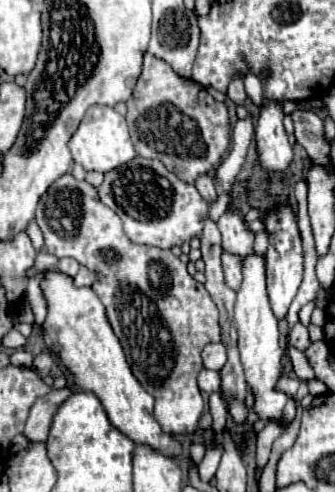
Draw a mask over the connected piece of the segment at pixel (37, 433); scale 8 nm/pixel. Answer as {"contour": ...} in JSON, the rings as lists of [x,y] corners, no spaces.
{"contour":[[[51,389],[51,393],[47,393],[45,397],[41,397],[39,401],[35,401],[35,405],[31,407],[29,411],[29,417],[27,417],[27,425],[25,425],[25,431],[23,435],[29,439],[29,441],[35,441],[35,443],[43,443],[49,435],[49,427],[51,427],[51,417],[55,415],[57,407],[69,397],[69,389]]]}

